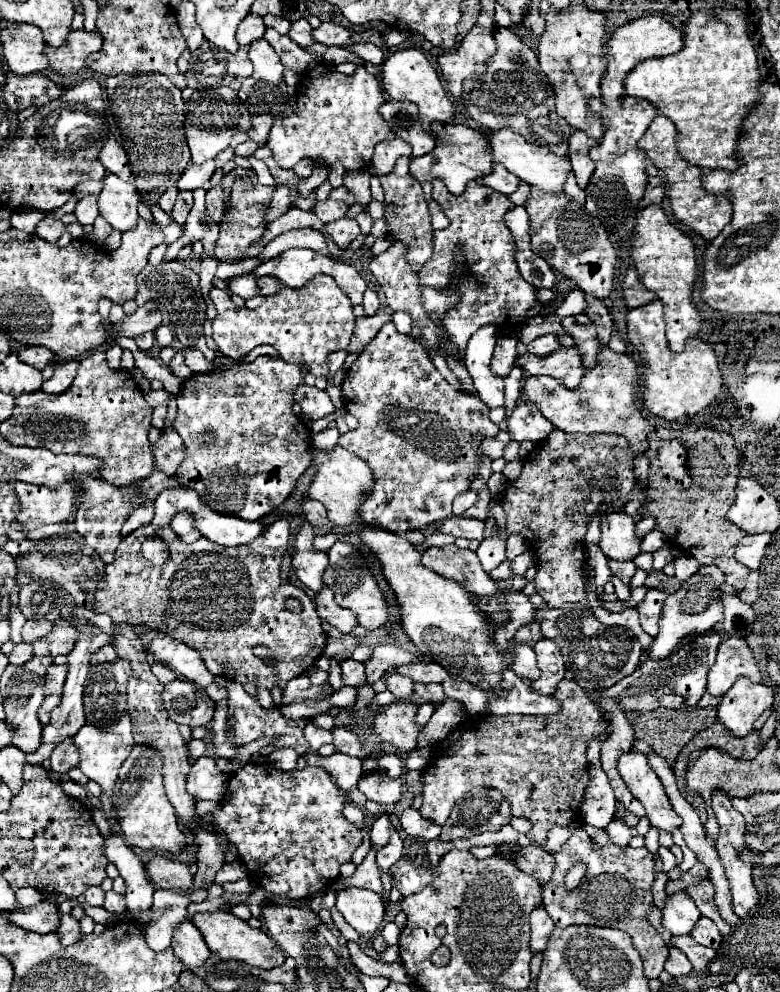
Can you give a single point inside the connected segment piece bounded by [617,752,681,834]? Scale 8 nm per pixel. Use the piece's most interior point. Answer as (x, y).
(642, 781)

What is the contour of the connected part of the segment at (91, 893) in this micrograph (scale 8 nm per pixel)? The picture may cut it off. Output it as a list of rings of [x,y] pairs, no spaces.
[[[99,886],[87,888],[87,892],[85,892],[85,900],[87,900],[91,906],[101,906],[101,904],[103,904],[103,898],[105,898],[105,892],[103,892]]]

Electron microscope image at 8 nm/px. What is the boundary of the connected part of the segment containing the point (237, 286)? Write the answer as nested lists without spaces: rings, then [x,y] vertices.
[[[249,272],[249,274],[245,274],[245,276],[237,278],[237,280],[233,278],[233,280],[231,280],[231,292],[233,292],[233,294],[237,294],[237,296],[241,296],[243,300],[253,298],[255,294],[259,294],[257,278],[253,276],[253,272]]]

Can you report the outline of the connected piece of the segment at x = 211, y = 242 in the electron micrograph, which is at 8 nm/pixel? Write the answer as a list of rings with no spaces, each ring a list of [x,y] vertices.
[[[195,190],[193,192],[193,208],[191,208],[191,212],[187,216],[187,222],[185,222],[185,232],[175,244],[171,244],[167,248],[167,254],[165,254],[163,262],[175,260],[179,248],[183,248],[185,244],[191,244],[191,238],[201,240],[205,244],[205,252],[211,256],[213,250],[215,250],[217,234],[219,234],[219,226],[205,212],[205,192]]]

